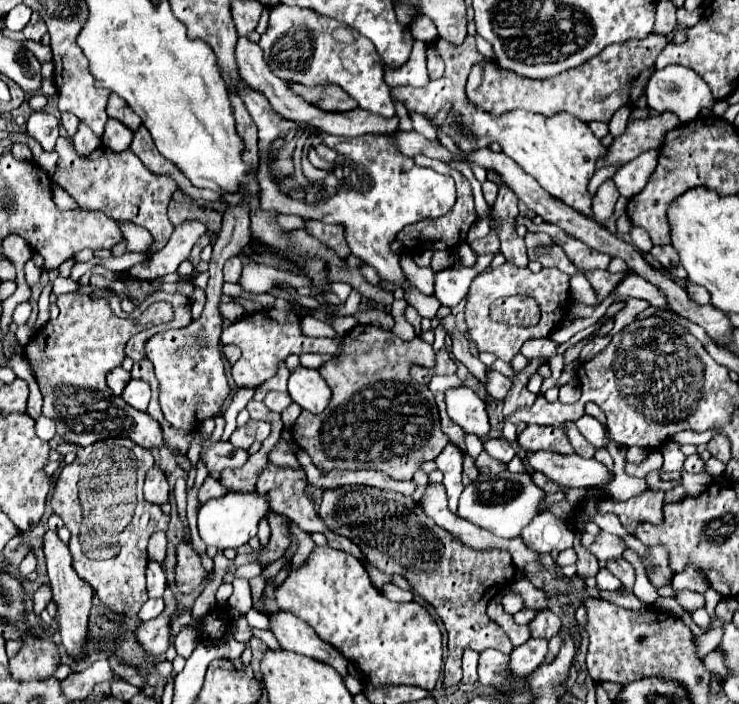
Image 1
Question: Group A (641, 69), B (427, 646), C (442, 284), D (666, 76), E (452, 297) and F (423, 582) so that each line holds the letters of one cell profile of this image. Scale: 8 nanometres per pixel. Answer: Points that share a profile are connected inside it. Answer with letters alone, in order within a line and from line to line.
A
B
C E
D
F

